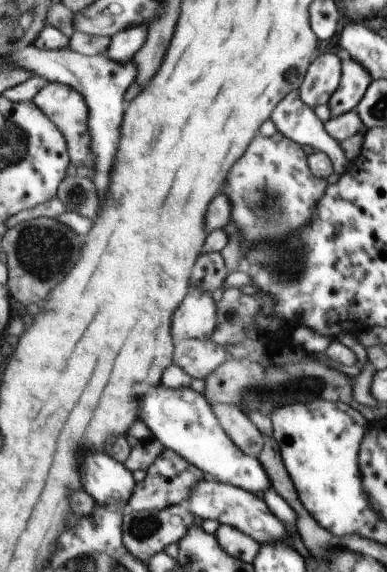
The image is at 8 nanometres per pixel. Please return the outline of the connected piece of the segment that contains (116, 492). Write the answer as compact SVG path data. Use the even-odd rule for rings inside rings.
M105 453L85 457L85 491L99 503L124 510L133 497L137 482L132 470Z

